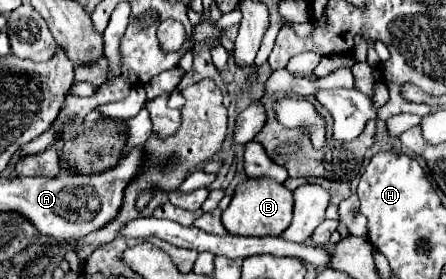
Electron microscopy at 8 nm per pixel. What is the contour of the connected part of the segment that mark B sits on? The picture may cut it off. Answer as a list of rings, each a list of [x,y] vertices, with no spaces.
[[[247,179],[237,189],[229,203],[229,207],[223,211],[223,225],[227,233],[231,235],[243,235],[243,237],[279,237],[291,223],[291,211],[293,211],[293,193],[279,183],[273,183],[273,179]]]

